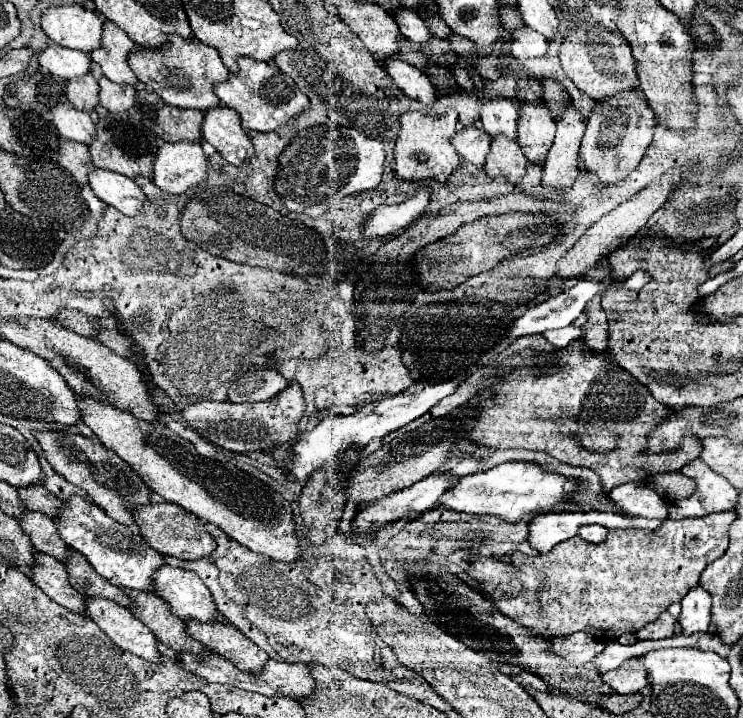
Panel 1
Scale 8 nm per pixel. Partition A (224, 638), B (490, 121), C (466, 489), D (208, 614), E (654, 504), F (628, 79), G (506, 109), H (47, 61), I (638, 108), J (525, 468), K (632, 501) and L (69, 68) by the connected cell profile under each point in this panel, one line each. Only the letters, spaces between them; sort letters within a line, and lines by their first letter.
A
B G
C J
D
E K
F
H L
I

